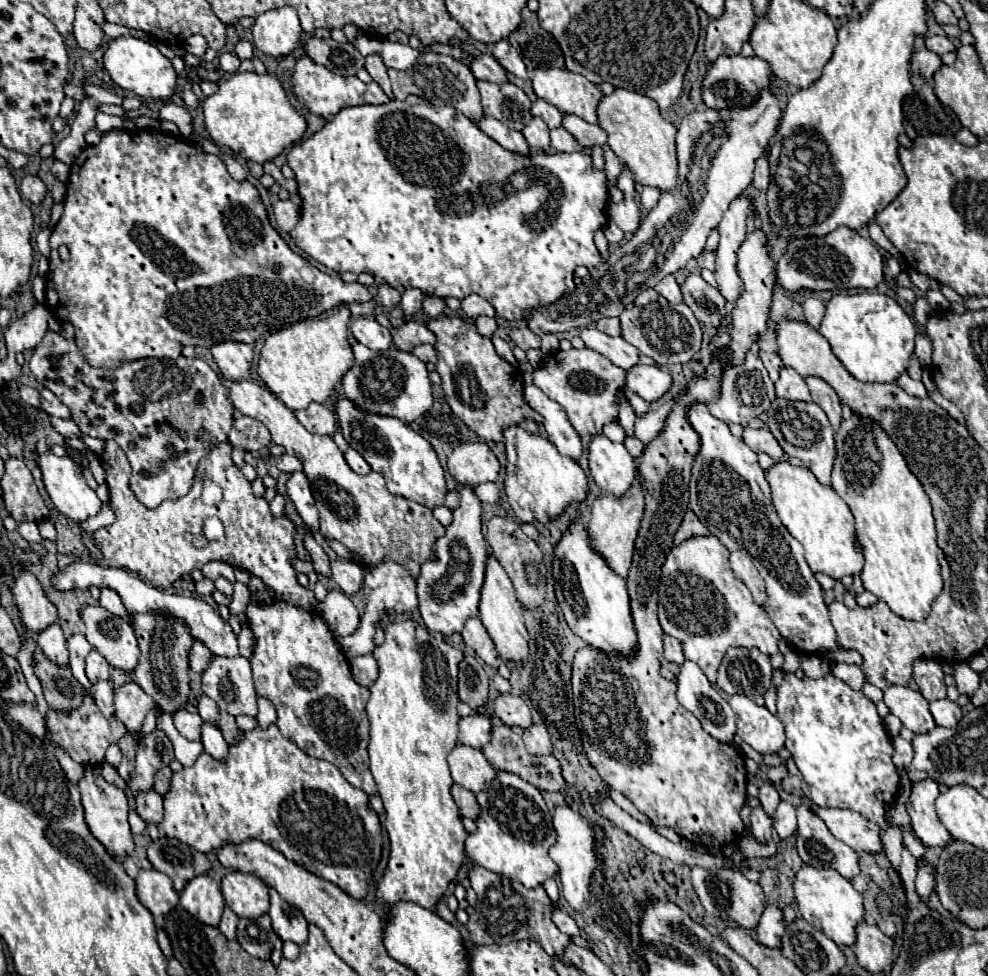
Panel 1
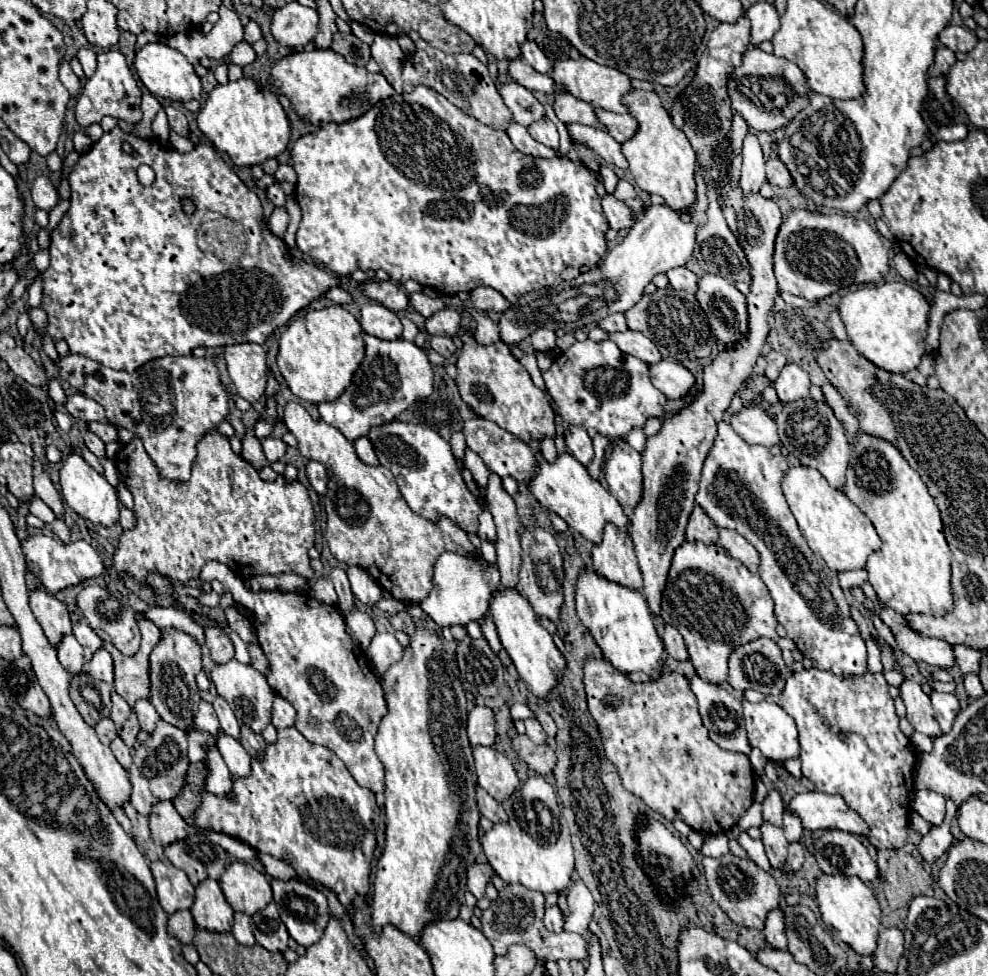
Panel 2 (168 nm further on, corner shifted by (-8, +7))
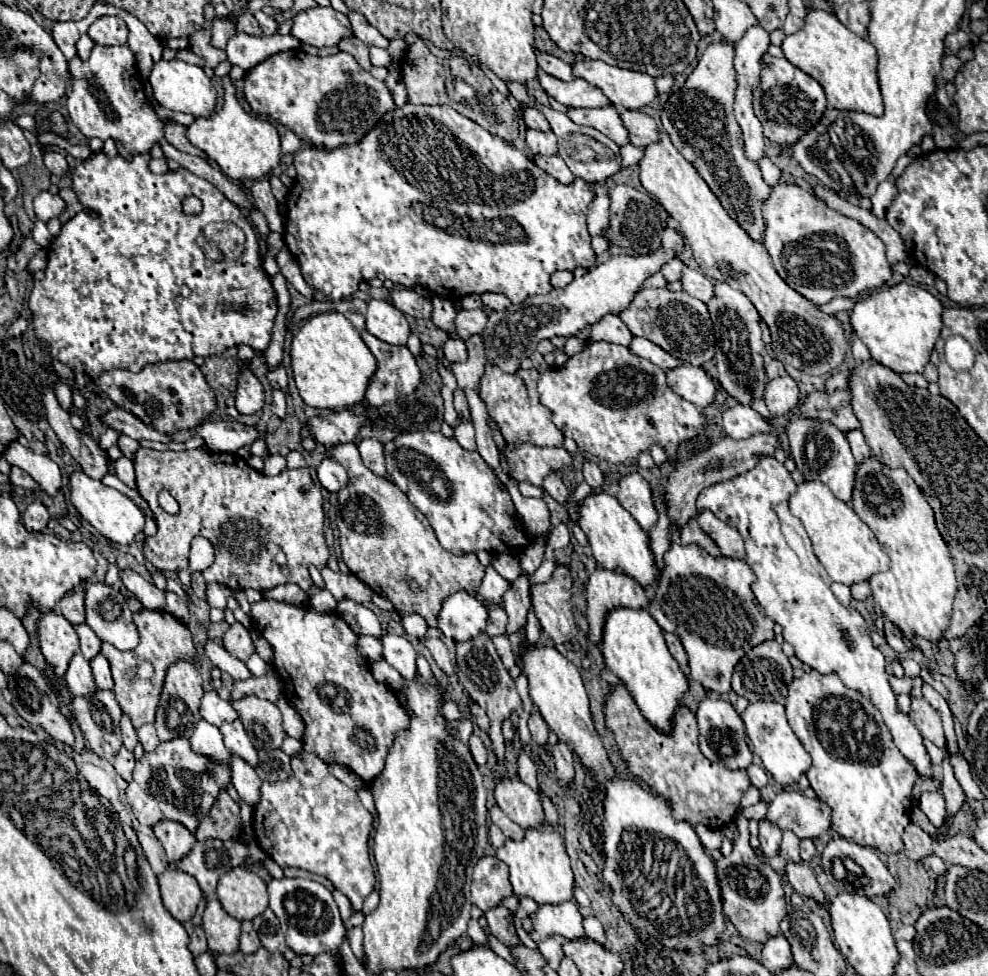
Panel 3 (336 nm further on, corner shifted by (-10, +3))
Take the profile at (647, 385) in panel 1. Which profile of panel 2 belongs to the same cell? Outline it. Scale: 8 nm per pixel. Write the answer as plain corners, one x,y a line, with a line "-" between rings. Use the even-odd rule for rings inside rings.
659,361
649,365
649,375
651,383
667,395
667,399
683,397
695,383
693,373
675,361

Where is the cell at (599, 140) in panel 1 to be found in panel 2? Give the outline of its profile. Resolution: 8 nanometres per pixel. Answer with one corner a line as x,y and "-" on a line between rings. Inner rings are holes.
595,109
595,115
597,115
599,123
607,129
607,133
619,143
633,137
633,133
637,129
637,121
631,115
617,115
617,113
609,113
603,109

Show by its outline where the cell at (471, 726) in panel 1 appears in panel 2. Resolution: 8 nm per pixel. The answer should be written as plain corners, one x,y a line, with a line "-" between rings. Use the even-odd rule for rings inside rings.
475,705
473,711
469,711
469,719
467,719
467,735
471,745
493,745
495,743
495,711
487,705

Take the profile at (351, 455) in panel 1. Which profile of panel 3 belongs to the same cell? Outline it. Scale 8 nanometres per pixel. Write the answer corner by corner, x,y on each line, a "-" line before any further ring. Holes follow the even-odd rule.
363,439
359,443
359,453
361,453
361,459
367,469
371,469
377,477
387,477
383,443
379,443
377,439

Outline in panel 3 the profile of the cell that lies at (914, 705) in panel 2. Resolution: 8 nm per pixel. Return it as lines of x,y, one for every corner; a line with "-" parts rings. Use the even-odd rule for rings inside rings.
913,699
909,717
913,719
913,723
917,725
917,729
921,731
925,739
933,741
939,749
945,749
947,743
945,743
945,735
941,727
941,717
925,699

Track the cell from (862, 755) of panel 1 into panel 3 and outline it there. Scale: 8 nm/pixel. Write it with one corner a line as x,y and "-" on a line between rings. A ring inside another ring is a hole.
817,671
793,679
793,683
789,685
785,707
787,719
795,735
799,737
807,753
813,757
813,765
807,771
807,779
817,797
831,807
831,829
843,839
875,847
887,855
903,851
901,833
911,821
911,789
917,779
917,771
893,743
879,709
859,691
847,689
837,675
821,675
-
843,699
853,701
855,707
839,707
839,701

